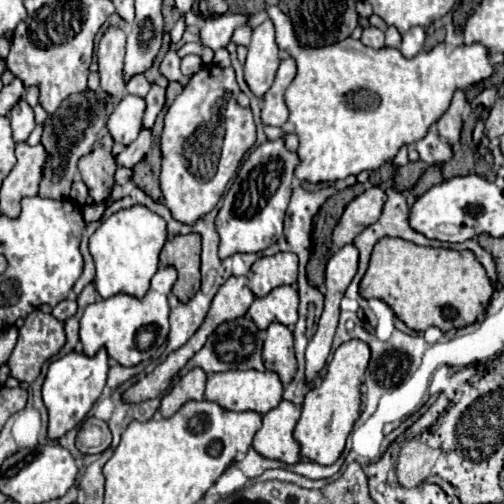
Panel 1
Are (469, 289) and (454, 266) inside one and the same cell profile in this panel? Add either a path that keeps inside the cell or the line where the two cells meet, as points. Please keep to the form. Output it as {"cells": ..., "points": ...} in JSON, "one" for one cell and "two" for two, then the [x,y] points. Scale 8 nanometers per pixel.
{"cells":"one","points":[[466,283]]}

